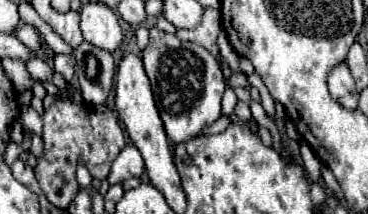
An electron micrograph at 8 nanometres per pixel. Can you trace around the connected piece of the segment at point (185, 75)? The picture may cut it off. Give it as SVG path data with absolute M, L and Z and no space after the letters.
M151 27L149 35L151 41L143 51L143 63L151 81L157 111L171 143L185 143L199 137L203 127L221 117L221 95L225 91L223 73L215 57L205 47L183 43L175 35L159 31L157 27Z

